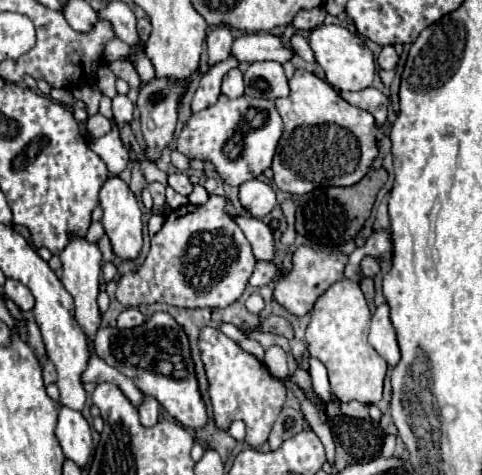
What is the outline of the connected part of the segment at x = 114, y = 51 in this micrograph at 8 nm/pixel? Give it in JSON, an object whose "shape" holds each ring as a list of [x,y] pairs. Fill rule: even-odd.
{"shape":[[[113,38],[113,40],[109,40],[107,44],[105,44],[105,48],[103,48],[103,62],[105,64],[111,64],[111,62],[115,62],[115,60],[123,60],[127,54],[129,54],[129,44],[125,44],[123,40],[119,40],[119,38]]]}

